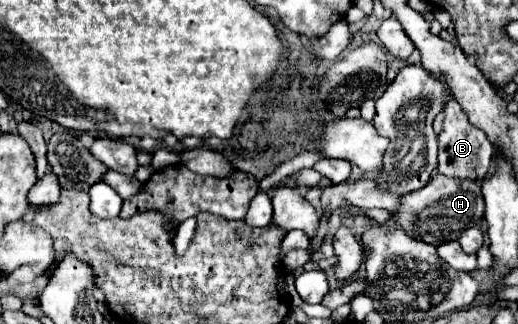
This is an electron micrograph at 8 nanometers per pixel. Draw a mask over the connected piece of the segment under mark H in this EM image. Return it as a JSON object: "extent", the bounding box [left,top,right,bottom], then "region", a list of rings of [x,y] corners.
{"extent":[385,174,485,246],"region":[[[437,174],[427,182],[427,186],[423,186],[417,192],[409,192],[401,198],[401,208],[391,214],[395,224],[385,224],[385,228],[387,230],[403,228],[413,238],[439,246],[449,240],[459,240],[463,230],[471,228],[483,218],[483,210],[485,204],[477,180],[457,180],[457,178],[447,178],[443,174]]]}

